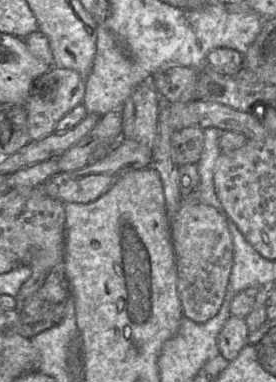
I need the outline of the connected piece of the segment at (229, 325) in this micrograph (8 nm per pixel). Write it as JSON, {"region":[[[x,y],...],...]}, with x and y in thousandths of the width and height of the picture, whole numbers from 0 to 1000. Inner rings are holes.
{"region":[[[833,827],[786,882],[797,927],[844,945],[895,895],[902,866],[880,832]]]}

